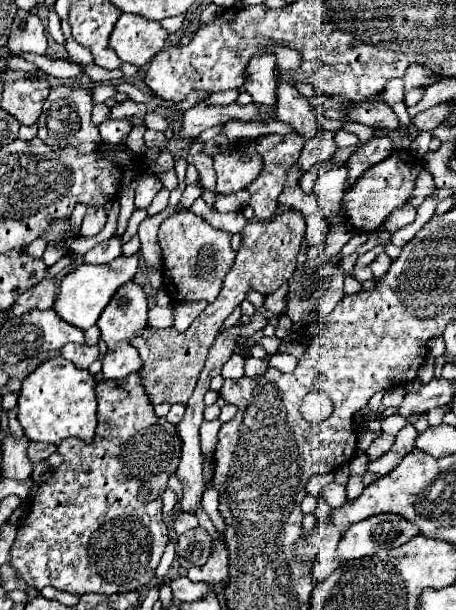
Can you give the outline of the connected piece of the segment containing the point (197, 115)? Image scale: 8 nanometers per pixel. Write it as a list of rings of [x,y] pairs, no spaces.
[[[229,104],[229,106],[195,106],[187,112],[183,112],[183,122],[181,128],[177,130],[179,138],[195,138],[199,136],[203,130],[213,128],[217,124],[225,124],[227,120],[259,120],[255,104],[247,104],[247,106],[237,106],[237,104]]]

